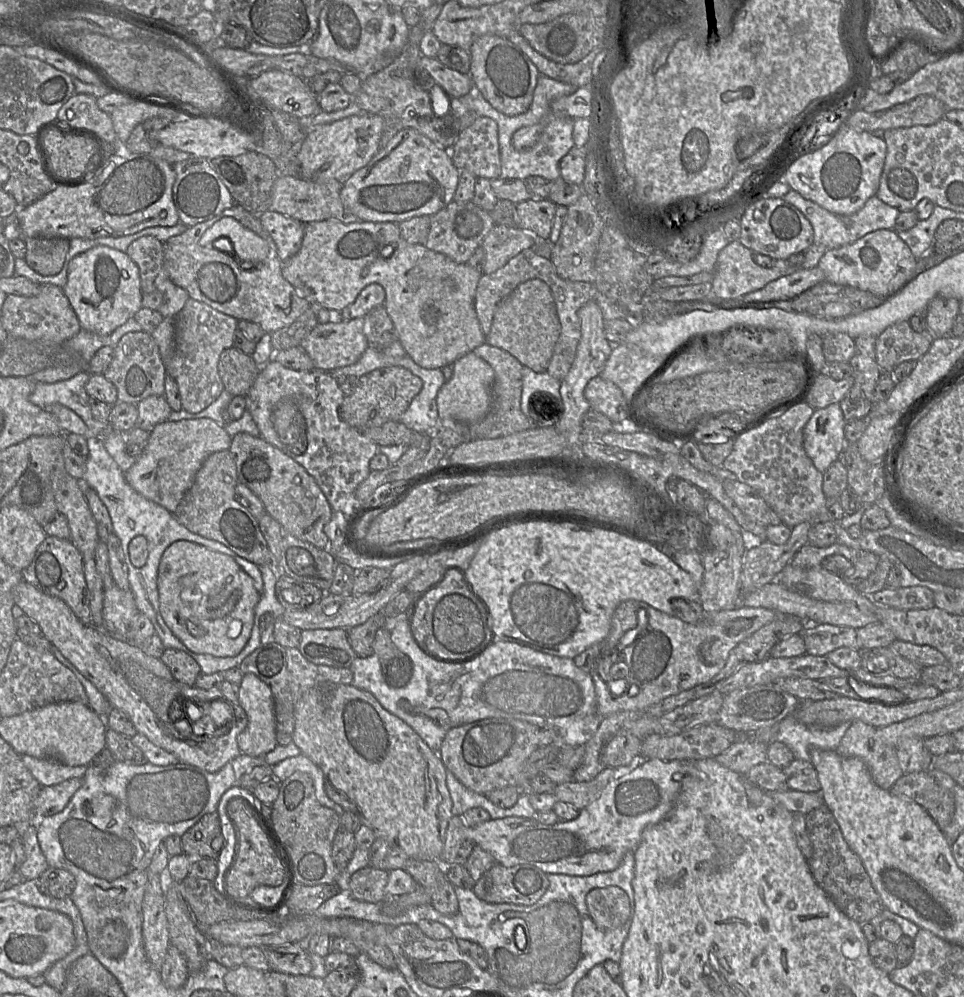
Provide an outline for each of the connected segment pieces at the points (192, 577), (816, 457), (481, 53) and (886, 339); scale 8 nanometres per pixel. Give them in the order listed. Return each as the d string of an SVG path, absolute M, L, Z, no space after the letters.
M175 541L161 556L157 587L164 621L191 651L231 657L239 654L247 644L260 593L253 579L232 557L191 541Z
M839 403L814 410L803 430L804 450L815 468L824 473L846 448L844 418Z
M483 35L470 48L470 77L482 96L499 112L515 116L526 112L532 102L539 72L530 59L505 37Z
M909 321L897 322L886 328L876 340L876 361L883 373L892 373L893 369L905 361L917 361L930 349L934 338L927 330L915 332Z

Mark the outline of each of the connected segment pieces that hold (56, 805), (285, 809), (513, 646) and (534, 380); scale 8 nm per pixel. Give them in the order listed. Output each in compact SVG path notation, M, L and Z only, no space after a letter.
M72 778L57 785L42 787L33 806L34 821L61 812L82 784L82 778Z
M296 771L280 783L279 795L272 804L270 821L291 856L296 884L340 884L345 879L332 859L332 843L340 829L340 816L320 804L315 795L313 780L307 773Z
M405 613L405 614L400 614L396 617L385 618L384 628L390 631L391 640L395 644L395 646L402 653L408 656L408 658L411 660L412 676L409 682L404 687L400 687L400 688L389 686L387 682L385 681L385 678L382 674L381 665L380 665L377 655L372 654L371 656L368 656L365 658L355 657L355 659L351 663L351 666L349 667L353 673L353 680L352 680L351 685L353 685L354 687L358 689L371 693L385 710L397 716L398 718L403 720L406 724L408 724L422 738L422 740L429 746L429 748L432 751L437 752L437 754L439 754L440 747L449 729L446 729L440 726L439 724L437 724L436 722L434 722L433 720L431 720L430 718L424 715L406 712L399 706L400 700L402 699L407 700L411 704L412 707L425 706L430 709L432 708L443 709L444 711L446 711L448 715L449 721L451 723L451 727L457 727L463 724L468 724L468 723L476 722L476 721L488 719L488 718L505 718L505 719L517 719L517 720L526 721L532 725L537 726L540 729L543 729L543 728L555 729L558 732L558 737L557 737L558 741L567 746L584 745L594 735L599 725L601 724L604 717L601 716L597 712L596 695L595 695L595 688L594 688L592 677L589 673L584 672L583 670L578 668L574 664L573 659L546 654L546 653L534 650L529 647L521 646L514 642L494 639L493 642L489 644L482 652L480 652L479 654L477 654L476 656L470 659L467 659L464 661L439 661L431 657L429 654L425 653L418 646L418 644L416 643L412 635L408 616L409 616L409 613Z
M527 366L522 367L522 393L521 393L521 410L529 416L529 403L531 397L536 393L545 393L557 401L561 400L560 385L558 380L545 372L535 372Z

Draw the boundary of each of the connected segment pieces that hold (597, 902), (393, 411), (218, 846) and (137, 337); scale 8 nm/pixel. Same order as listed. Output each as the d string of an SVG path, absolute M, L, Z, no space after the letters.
M618 886L594 888L587 893L585 901L591 919L601 930L616 929L632 919L629 897Z
M380 368L357 379L354 392L345 396L339 407L340 418L352 428L363 432L389 421L400 421L412 400L420 393L422 380L406 368Z
M217 812L204 815L181 836L183 853L192 859L217 860L224 846Z
M147 332L125 334L114 347L113 359L103 375L116 387L120 402L138 404L149 396L164 396L166 364L159 354L157 344Z

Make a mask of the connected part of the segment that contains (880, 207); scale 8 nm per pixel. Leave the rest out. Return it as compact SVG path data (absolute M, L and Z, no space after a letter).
M790 189L782 197L783 200L795 206L810 222L813 228L813 244L823 244L828 249L839 248L852 244L868 233L880 229L892 229L900 211L892 206L887 205L877 196L869 198L865 205L856 213L851 215L834 214L822 208L815 202L805 199L798 192Z

